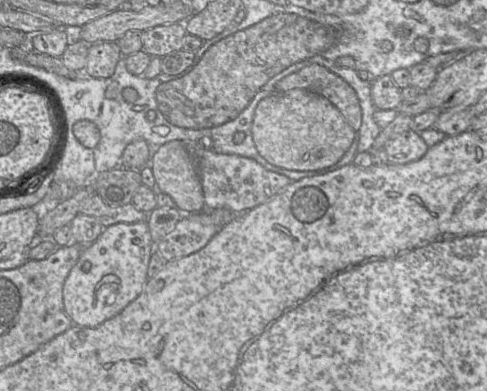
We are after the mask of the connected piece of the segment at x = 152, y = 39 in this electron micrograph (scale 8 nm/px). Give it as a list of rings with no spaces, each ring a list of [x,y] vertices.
[[[184,23],[158,25],[142,32],[142,51],[151,57],[162,58],[182,50],[187,32]]]

